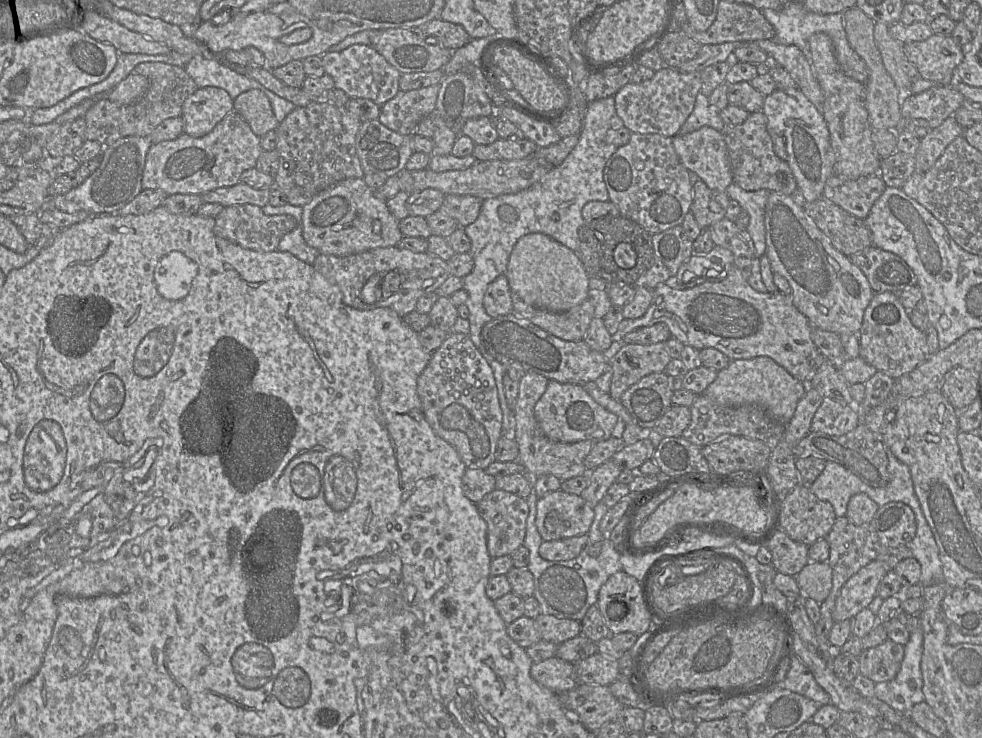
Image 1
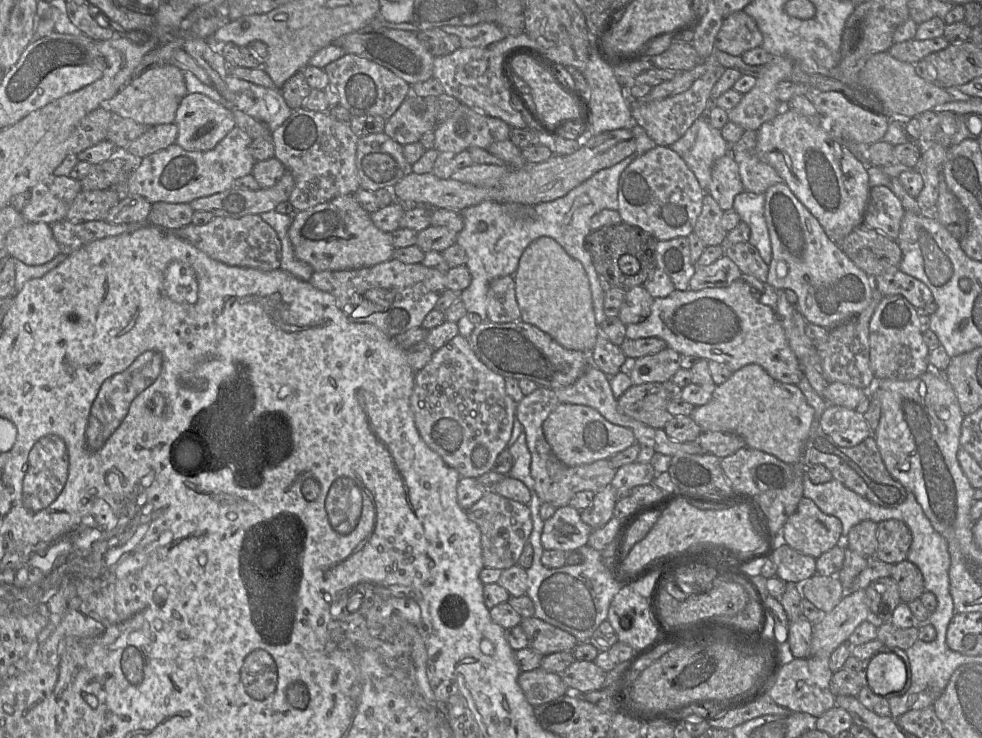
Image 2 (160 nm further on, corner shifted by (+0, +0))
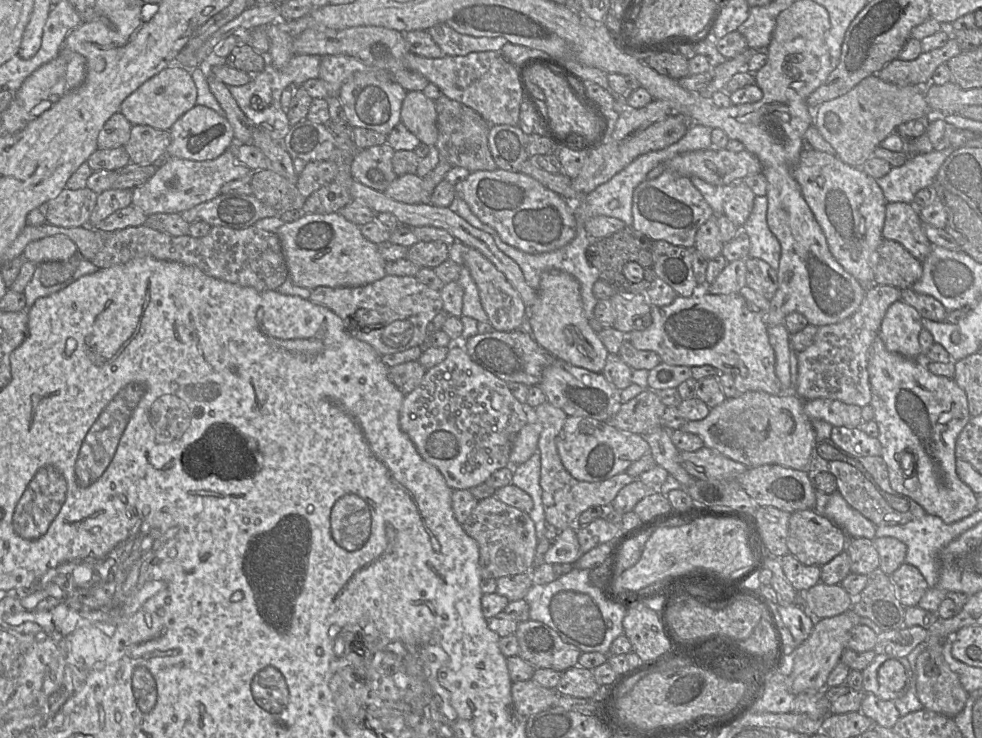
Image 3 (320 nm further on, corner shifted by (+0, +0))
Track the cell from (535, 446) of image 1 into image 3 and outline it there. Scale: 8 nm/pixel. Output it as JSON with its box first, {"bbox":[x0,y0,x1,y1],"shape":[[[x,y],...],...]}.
{"bbox":[531,401,634,531],"shape":[[[548,401],[531,410],[531,420],[541,425],[541,433],[538,439],[541,462],[539,484],[542,489],[545,520],[557,528],[558,531],[576,527],[580,514],[590,507],[609,507],[618,492],[634,480],[625,472],[601,482],[585,482],[575,479],[564,468],[555,443],[556,437],[562,430],[567,417],[563,410],[553,406]]]}

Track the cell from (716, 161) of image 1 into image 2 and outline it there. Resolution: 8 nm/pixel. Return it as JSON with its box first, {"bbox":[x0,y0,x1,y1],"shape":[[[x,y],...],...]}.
{"bbox":[708,152,743,212],"shape":[[[728,152],[715,161],[708,192],[725,212],[733,209],[735,196],[743,191],[738,166],[732,153]]]}

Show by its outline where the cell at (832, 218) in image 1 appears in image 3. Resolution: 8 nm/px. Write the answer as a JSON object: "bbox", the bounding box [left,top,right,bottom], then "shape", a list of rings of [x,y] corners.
{"bbox":[875,238,923,290],"shape":[[[883,238],[877,253],[875,284],[890,285],[902,290],[911,288],[921,278],[923,272],[921,262],[900,243]]]}

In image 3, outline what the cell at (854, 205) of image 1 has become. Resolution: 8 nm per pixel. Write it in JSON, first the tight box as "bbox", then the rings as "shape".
{"bbox":[882,202,931,262],"shape":[[[887,202],[882,235],[884,239],[900,243],[920,262],[931,251],[931,243],[923,231],[919,211],[913,204]]]}

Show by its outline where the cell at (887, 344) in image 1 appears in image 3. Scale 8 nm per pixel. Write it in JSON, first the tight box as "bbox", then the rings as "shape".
{"bbox":[878,300,922,360],"shape":[[[898,300],[885,313],[878,336],[889,352],[921,360],[919,334],[922,328],[922,316],[918,311]]]}

